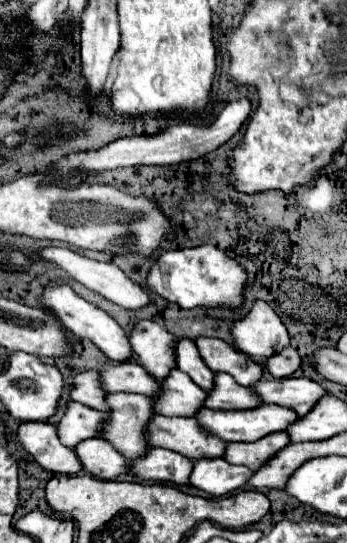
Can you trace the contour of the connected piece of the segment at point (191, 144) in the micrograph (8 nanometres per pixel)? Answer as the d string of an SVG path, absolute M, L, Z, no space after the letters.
M243 98L243 100L235 100L235 102L227 104L225 110L209 126L195 126L195 124L185 122L185 124L171 126L171 128L167 128L161 134L119 138L119 140L113 140L111 144L99 148L99 150L69 154L69 156L65 156L65 158L61 158L57 162L59 176L65 178L75 168L103 172L103 170L115 170L115 168L127 168L127 166L139 166L139 164L167 164L169 166L169 164L179 164L179 162L185 162L185 160L199 158L199 156L219 148L229 138L233 138L239 132L241 124L249 118L249 112L251 112L251 102L247 98Z

